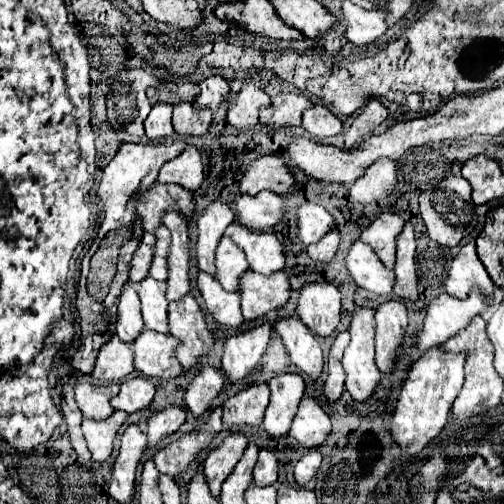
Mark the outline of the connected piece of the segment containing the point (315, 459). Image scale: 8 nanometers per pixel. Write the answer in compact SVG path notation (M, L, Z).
M308 448L302 454L302 458L296 462L296 466L294 466L294 478L296 478L296 482L300 486L304 486L306 482L310 482L314 478L314 474L318 472L320 462L322 462L320 450L318 448Z

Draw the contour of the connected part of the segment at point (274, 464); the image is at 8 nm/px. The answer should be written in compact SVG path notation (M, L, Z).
M262 448L260 458L254 466L254 482L258 486L270 486L276 482L276 478L278 478L278 458L274 450Z

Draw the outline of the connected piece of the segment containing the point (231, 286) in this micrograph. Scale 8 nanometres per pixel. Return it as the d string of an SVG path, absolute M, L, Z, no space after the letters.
M222 236L222 240L218 242L218 248L216 248L214 264L216 264L214 280L218 280L224 290L236 292L240 274L244 274L248 270L244 252L236 244L232 244L230 238Z

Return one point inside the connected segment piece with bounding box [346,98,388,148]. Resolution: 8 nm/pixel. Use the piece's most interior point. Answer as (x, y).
(373, 114)

